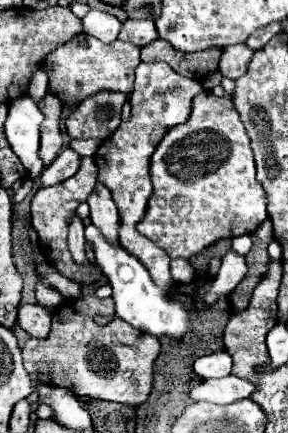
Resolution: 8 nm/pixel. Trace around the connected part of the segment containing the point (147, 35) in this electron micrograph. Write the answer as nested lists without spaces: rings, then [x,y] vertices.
[[[128,19],[122,25],[122,31],[120,31],[118,37],[122,41],[134,43],[136,47],[144,47],[150,41],[158,39],[158,33],[156,33],[156,27],[154,27],[154,23],[150,19],[144,19],[144,21],[132,21],[132,19]]]

